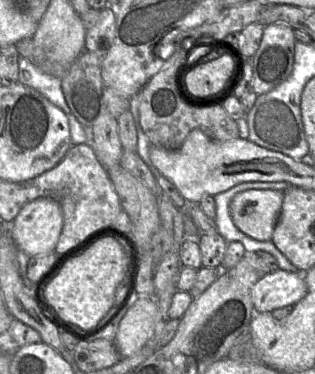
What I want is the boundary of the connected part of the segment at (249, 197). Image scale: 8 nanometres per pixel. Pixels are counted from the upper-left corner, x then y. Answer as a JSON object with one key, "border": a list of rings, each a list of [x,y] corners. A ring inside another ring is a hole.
{"border":[[[243,191],[233,197],[230,214],[236,227],[247,236],[271,241],[283,200],[284,191]]]}

